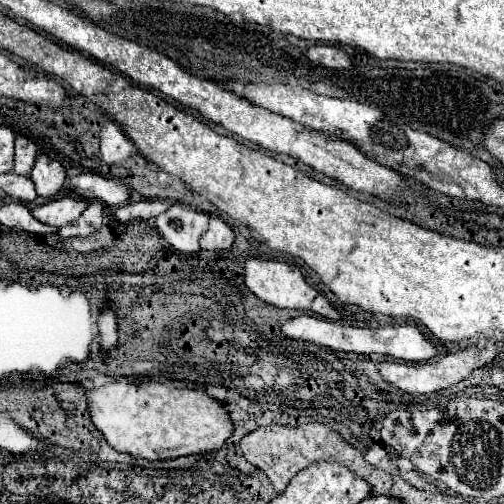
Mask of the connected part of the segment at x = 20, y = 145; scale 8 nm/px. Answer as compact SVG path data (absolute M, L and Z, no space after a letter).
M19 135L15 139L15 167L13 167L13 173L17 173L17 175L29 175L37 155L39 155L37 145L33 141L29 141L27 137Z

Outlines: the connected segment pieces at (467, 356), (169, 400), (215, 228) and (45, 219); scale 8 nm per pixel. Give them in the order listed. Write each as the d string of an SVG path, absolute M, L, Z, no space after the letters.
M491 339L483 349L479 347L469 347L465 351L459 351L459 353L451 353L451 355L445 355L443 359L439 361L427 361L427 363L397 363L397 361L383 361L379 363L379 373L383 375L385 381L393 383L395 387L407 391L407 393L433 393L433 391L439 391L439 389L447 389L463 379L467 379L477 367L483 367L487 363L491 363L497 355L497 347L495 347L495 341Z
M121 379L89 389L87 399L93 423L107 443L117 451L149 461L211 453L233 435L231 415L219 401L201 389L177 389L171 381L131 383Z
M211 219L209 231L201 237L201 249L209 249L209 251L231 249L233 239L235 239L235 235L227 223L223 223L221 219Z
M61 197L61 199L53 199L53 201L33 207L33 217L39 219L41 223L63 227L63 225L73 223L87 209L87 205L89 203L83 199Z

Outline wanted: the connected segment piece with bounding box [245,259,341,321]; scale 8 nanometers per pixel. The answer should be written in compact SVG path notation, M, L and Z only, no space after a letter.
M249 259L245 263L245 285L249 287L251 293L255 293L261 301L273 305L273 307L283 307L283 309L303 309L311 311L315 315L321 315L325 319L339 321L341 315L331 307L331 303L307 281L303 279L301 271L285 261L265 261L265 259Z

